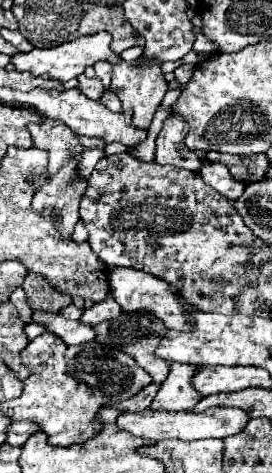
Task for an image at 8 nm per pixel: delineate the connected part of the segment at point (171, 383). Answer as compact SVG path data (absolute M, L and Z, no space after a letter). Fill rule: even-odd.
M170 364L170 376L160 384L150 410L190 410L202 396L192 388L190 378L194 374L190 364Z

